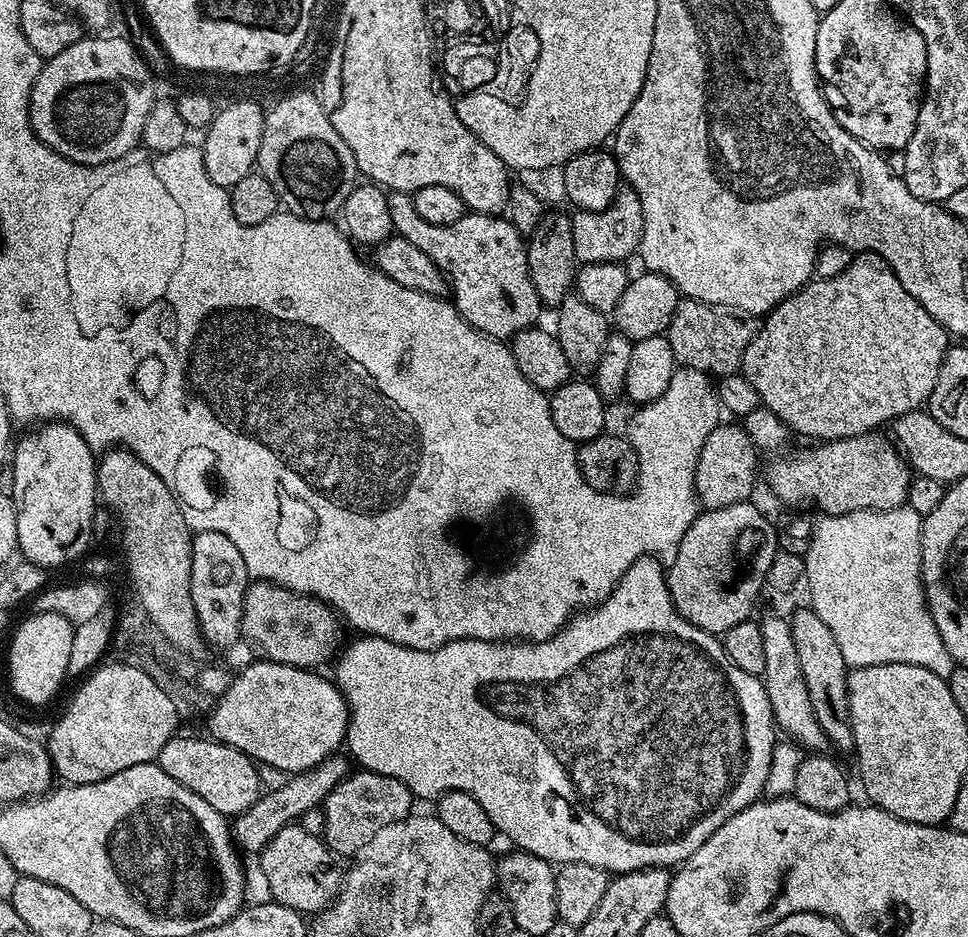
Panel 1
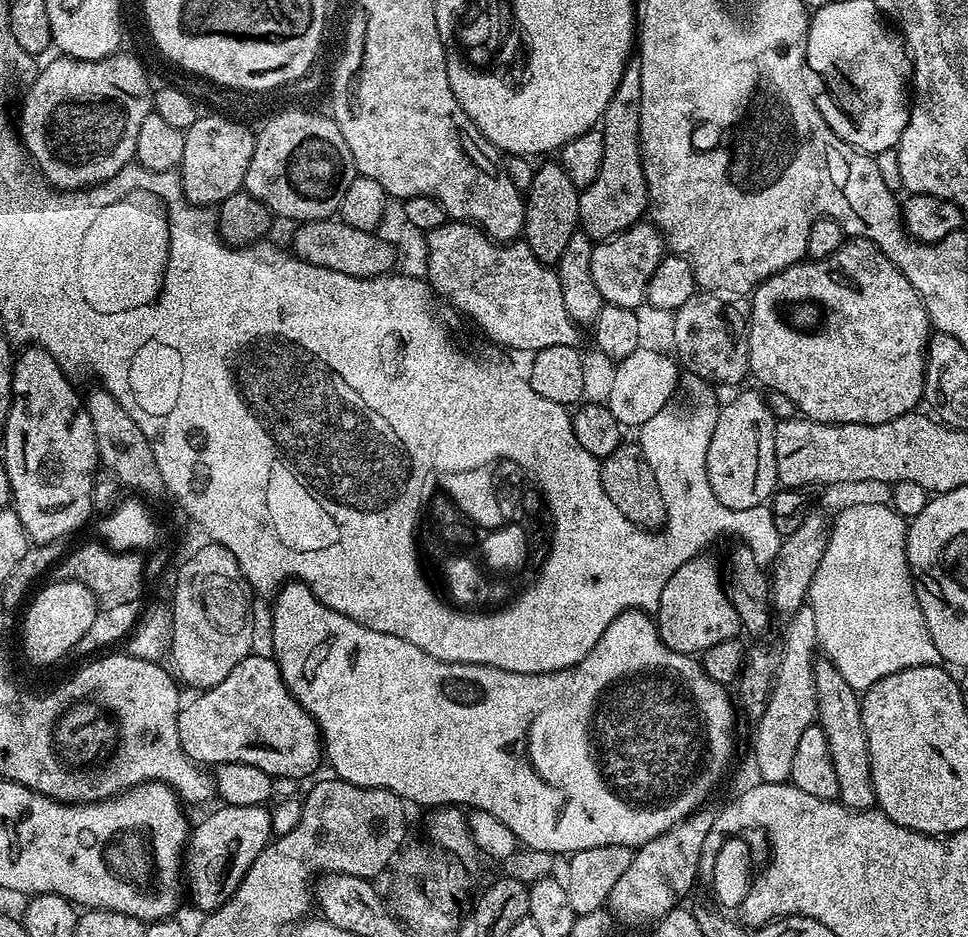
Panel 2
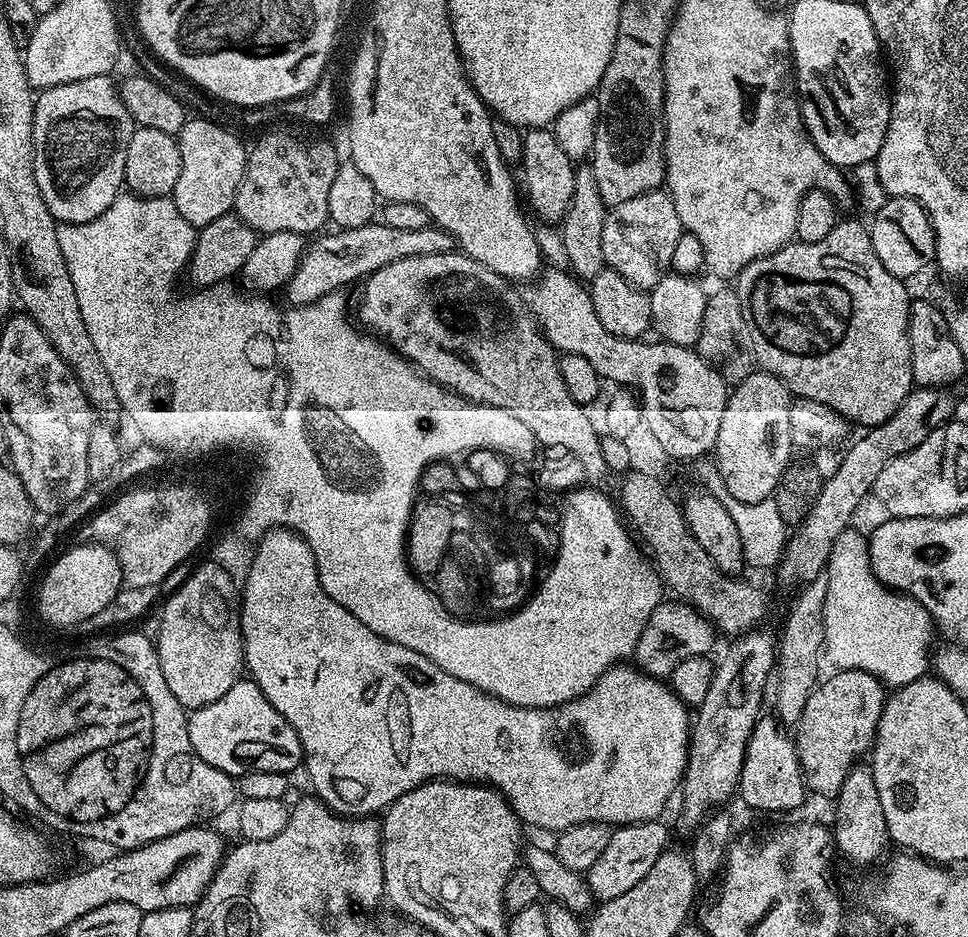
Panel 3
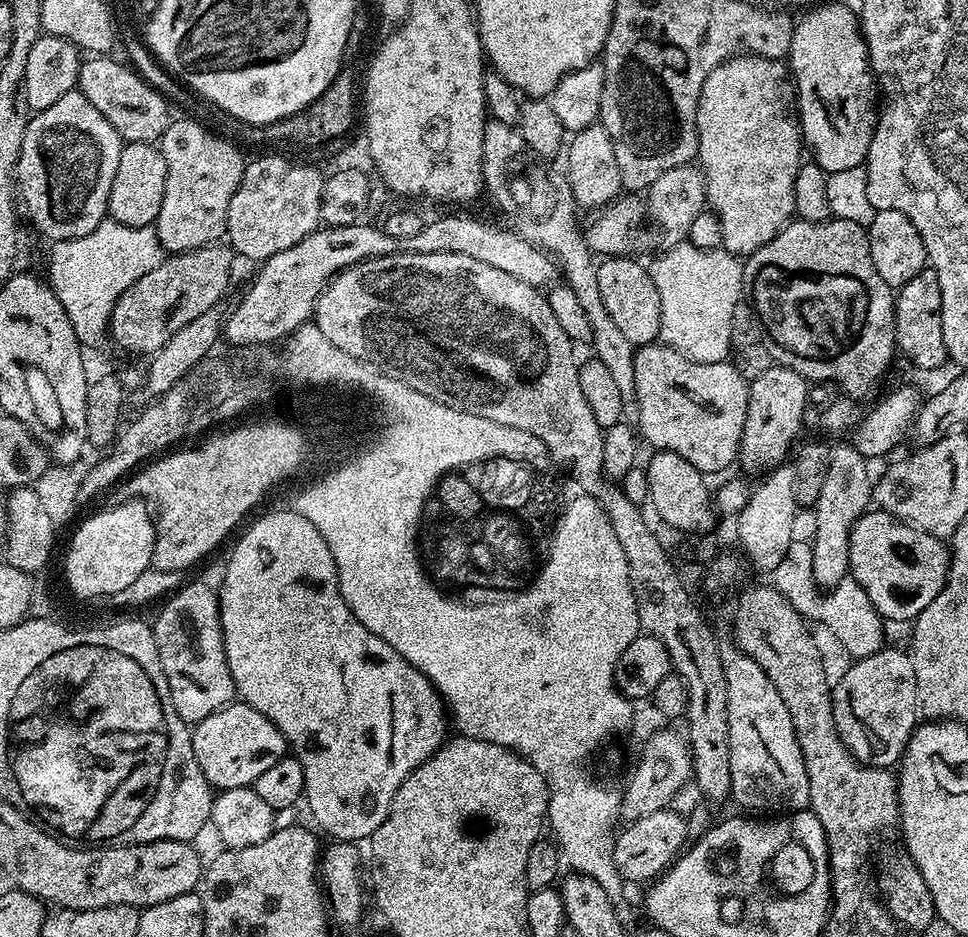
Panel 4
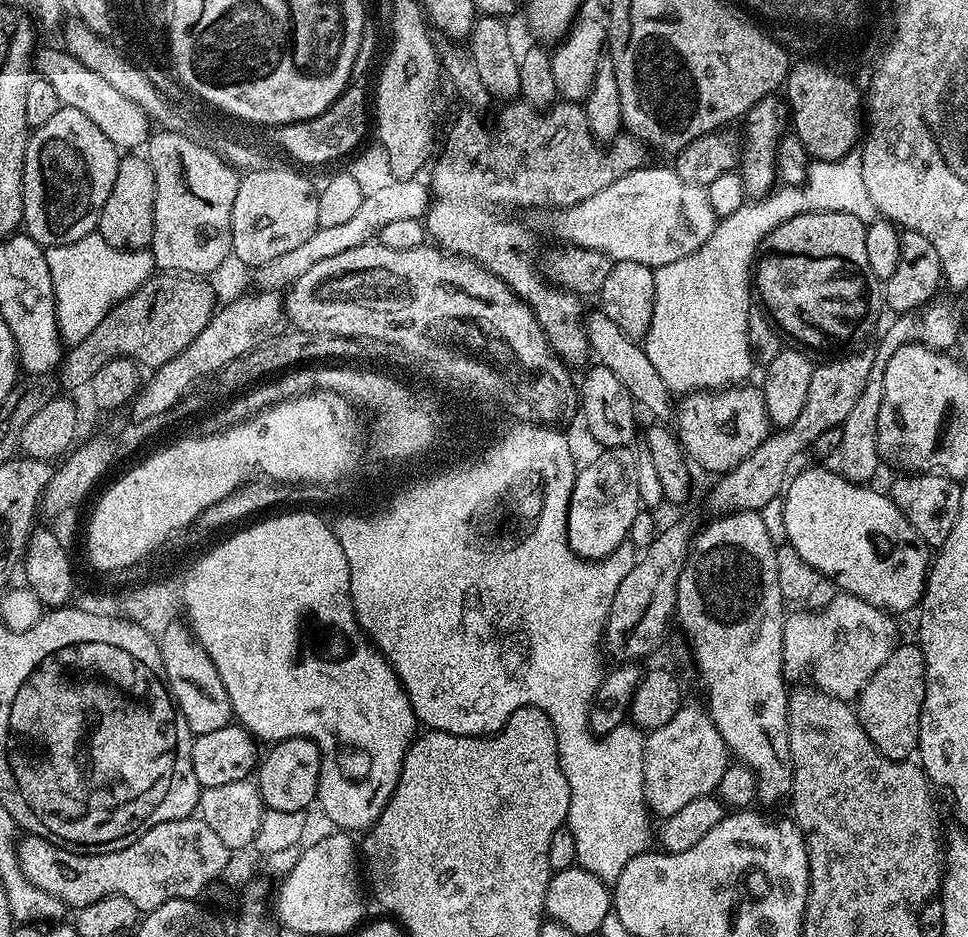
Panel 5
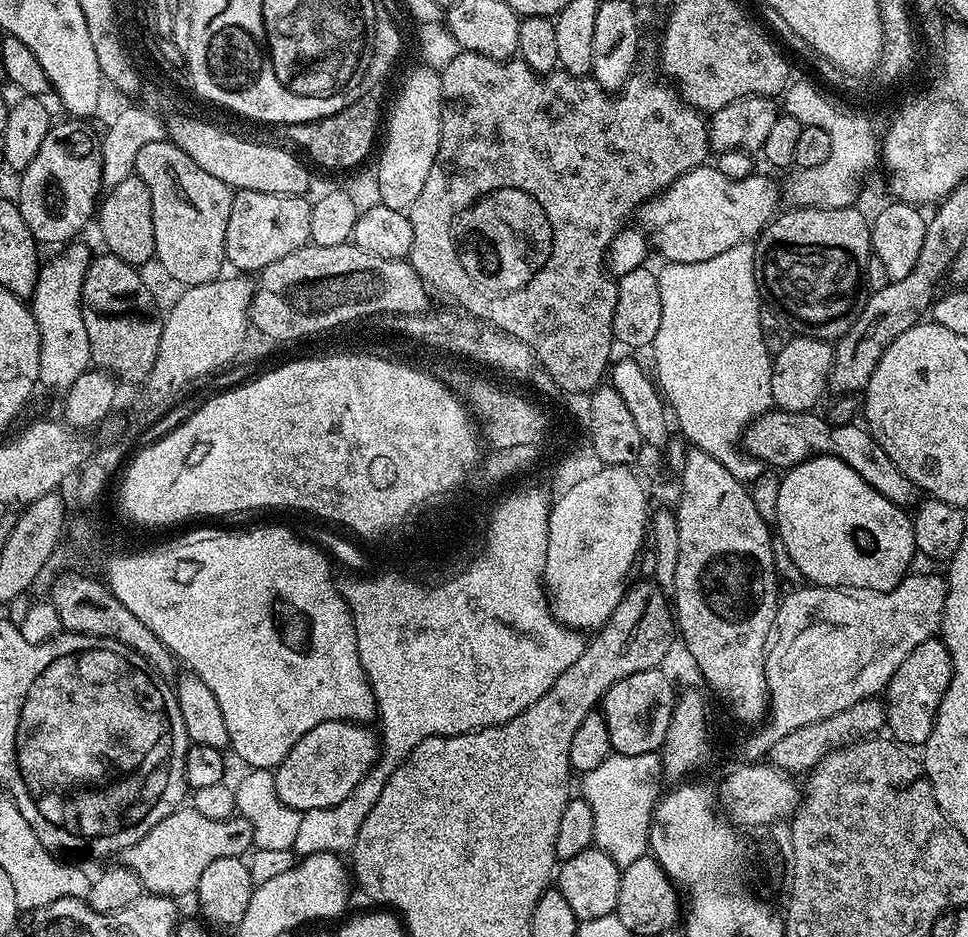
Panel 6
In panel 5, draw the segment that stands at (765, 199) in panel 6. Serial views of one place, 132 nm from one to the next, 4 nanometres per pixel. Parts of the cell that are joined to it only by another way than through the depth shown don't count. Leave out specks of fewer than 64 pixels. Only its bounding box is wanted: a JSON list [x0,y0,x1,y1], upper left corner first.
[548,166,718,269]

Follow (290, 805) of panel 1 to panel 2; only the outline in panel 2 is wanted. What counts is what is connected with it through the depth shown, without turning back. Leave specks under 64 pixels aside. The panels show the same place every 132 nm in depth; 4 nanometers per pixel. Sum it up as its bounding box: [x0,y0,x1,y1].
[183,804,273,913]

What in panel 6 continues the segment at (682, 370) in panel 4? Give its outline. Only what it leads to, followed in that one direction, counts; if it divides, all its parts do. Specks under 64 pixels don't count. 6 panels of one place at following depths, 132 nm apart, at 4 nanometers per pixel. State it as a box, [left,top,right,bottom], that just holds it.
[742,410,922,510]

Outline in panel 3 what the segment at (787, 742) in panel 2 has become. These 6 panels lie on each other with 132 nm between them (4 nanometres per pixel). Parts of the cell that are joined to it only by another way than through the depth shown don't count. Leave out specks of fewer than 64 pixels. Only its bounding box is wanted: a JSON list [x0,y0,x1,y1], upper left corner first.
[774,574,828,726]

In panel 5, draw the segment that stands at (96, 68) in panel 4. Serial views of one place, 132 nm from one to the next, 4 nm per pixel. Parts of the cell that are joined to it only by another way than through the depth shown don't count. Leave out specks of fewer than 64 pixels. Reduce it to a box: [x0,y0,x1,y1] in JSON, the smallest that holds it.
[34,47,150,150]

